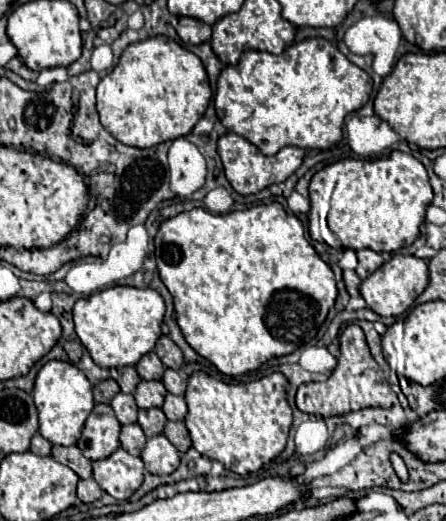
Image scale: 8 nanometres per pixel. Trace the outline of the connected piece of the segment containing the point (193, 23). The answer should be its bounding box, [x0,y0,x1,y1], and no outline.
[177,18,211,44]

